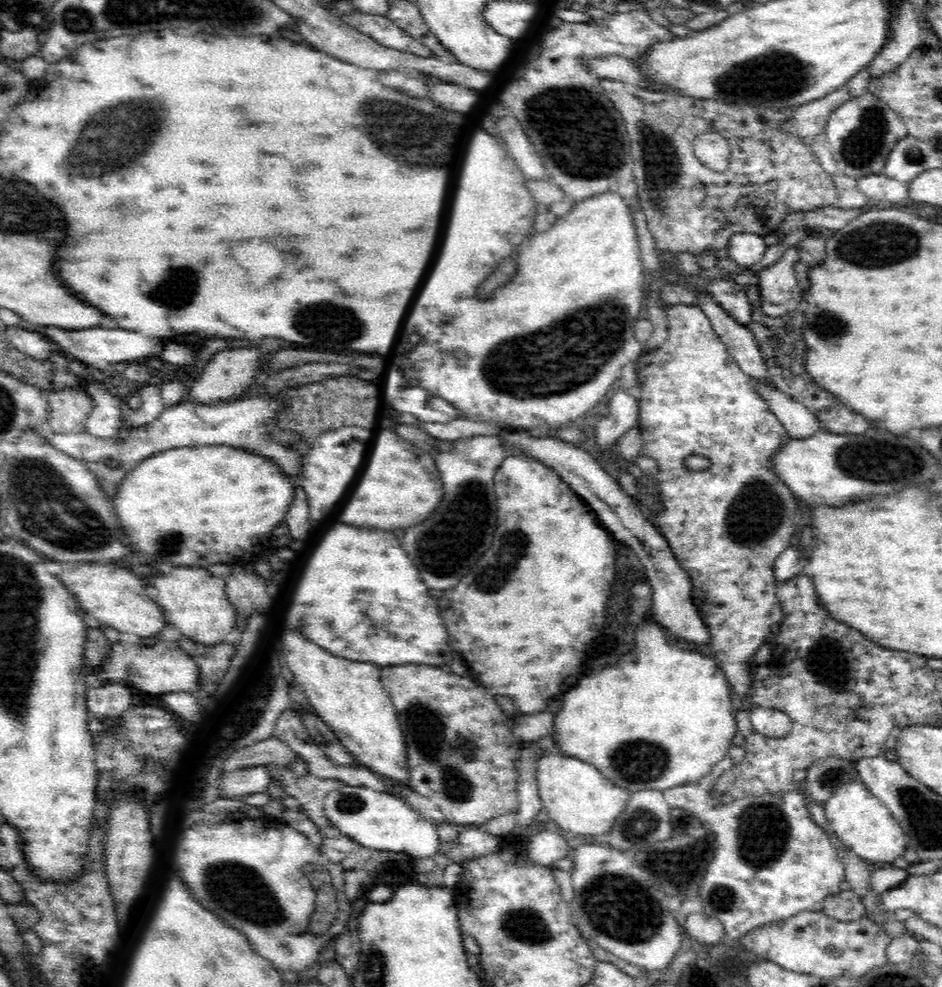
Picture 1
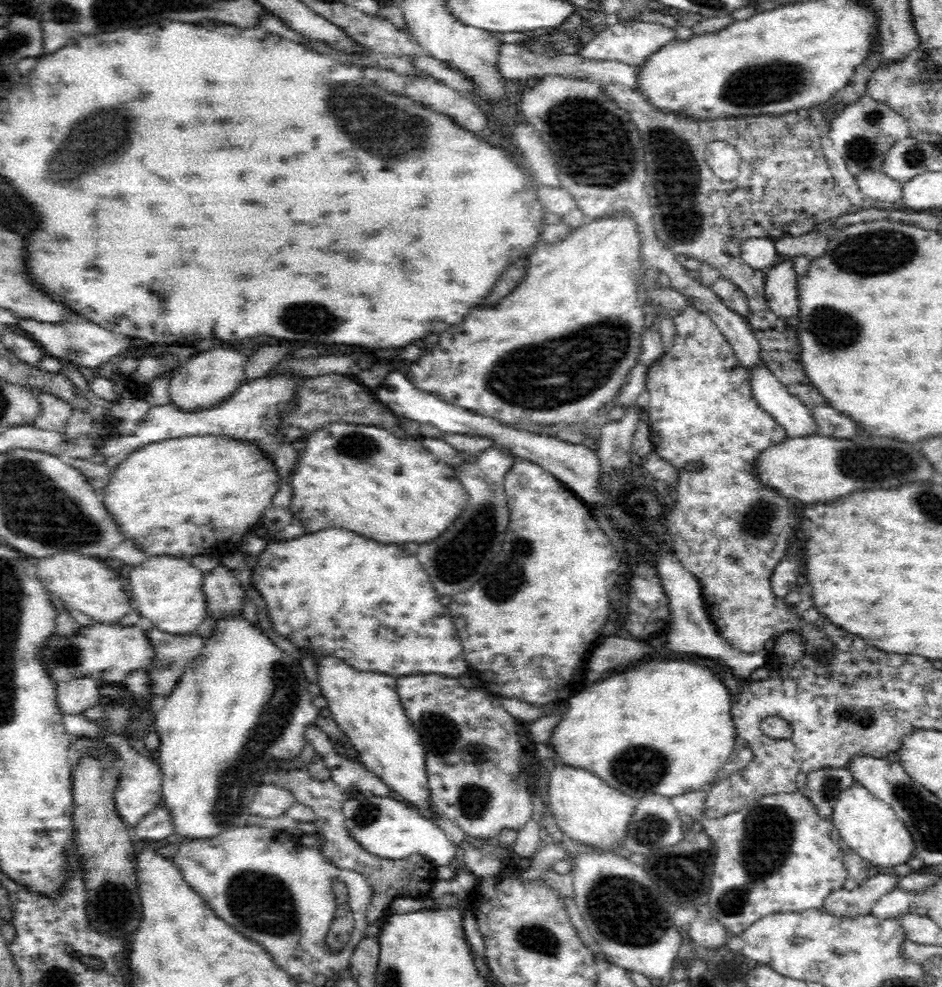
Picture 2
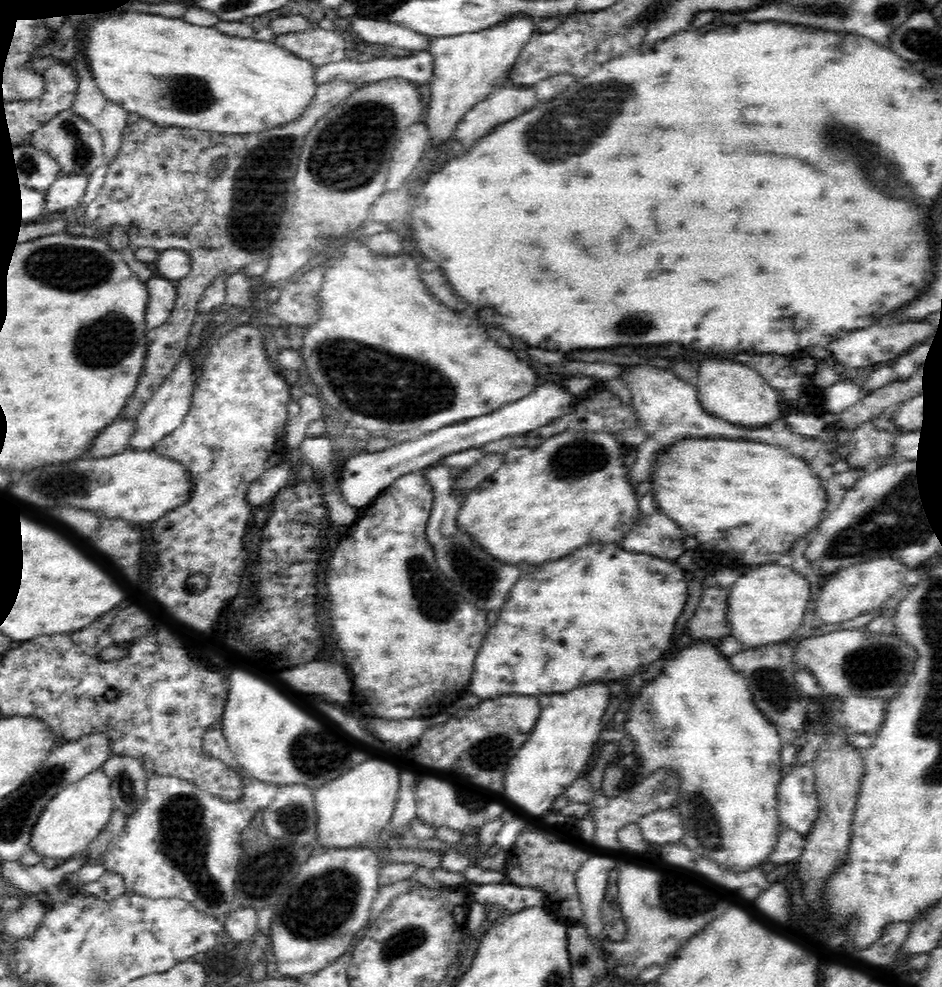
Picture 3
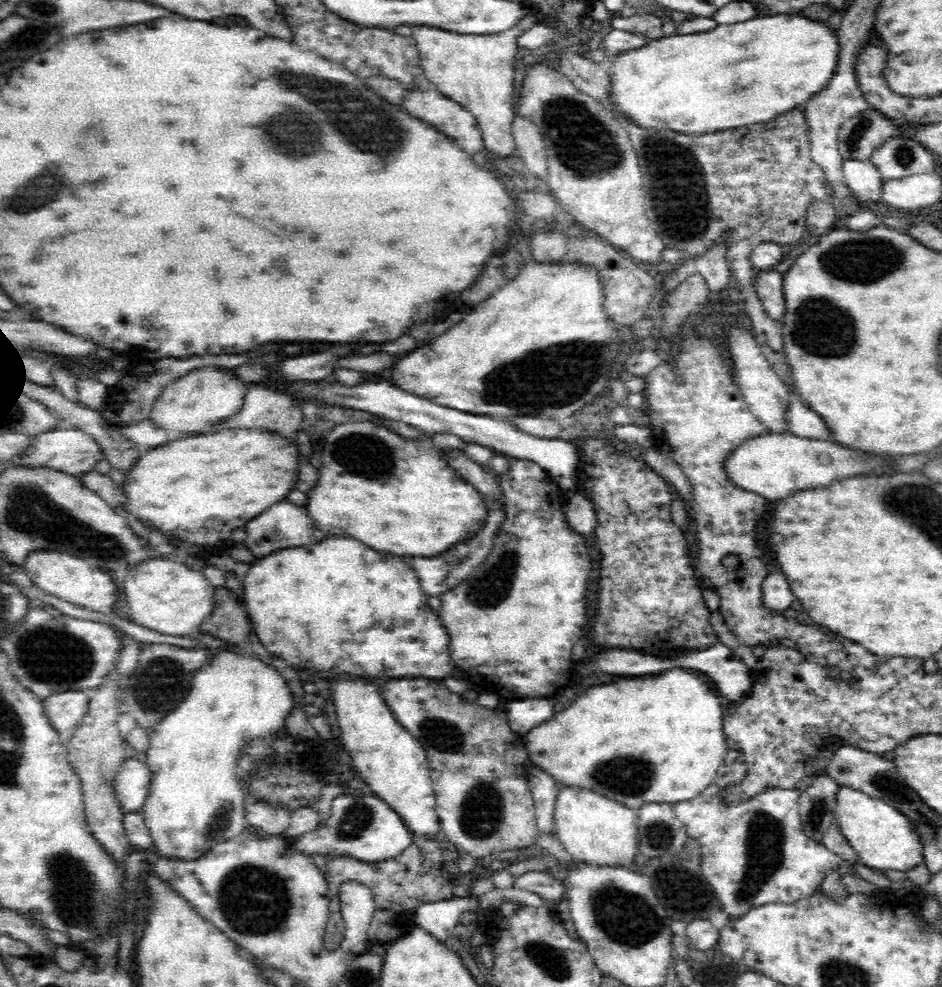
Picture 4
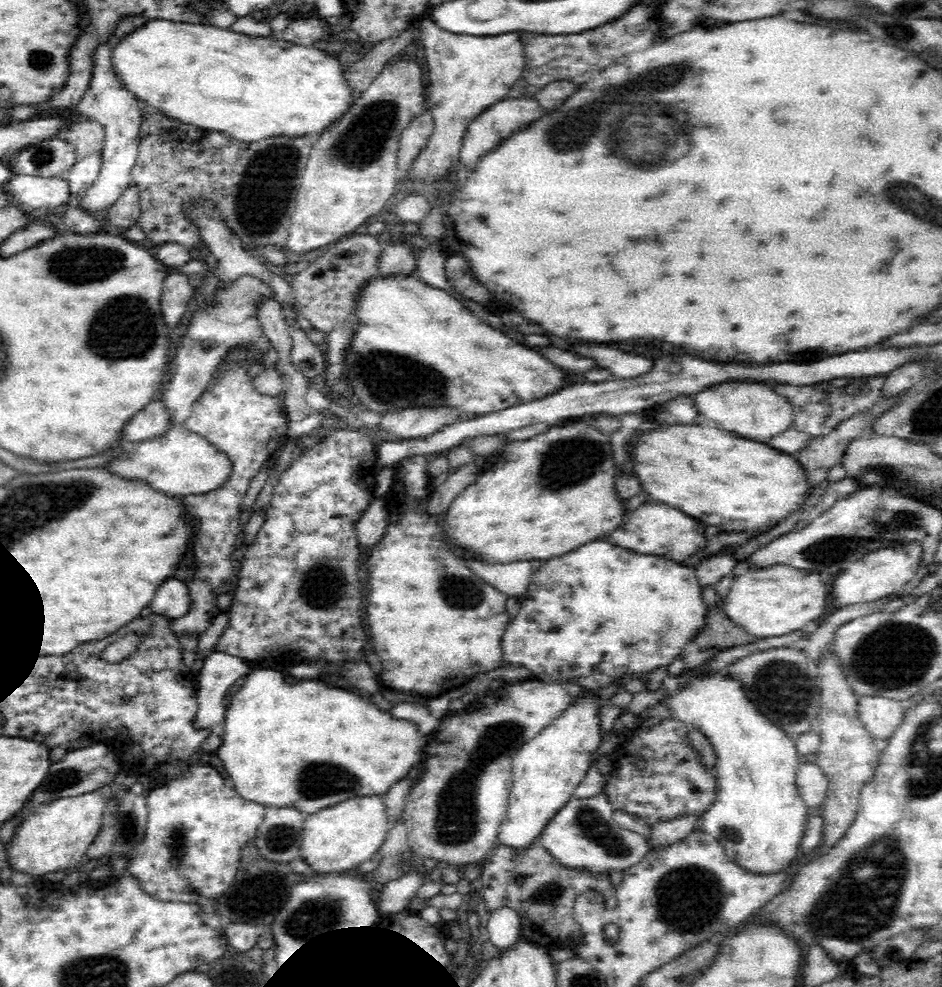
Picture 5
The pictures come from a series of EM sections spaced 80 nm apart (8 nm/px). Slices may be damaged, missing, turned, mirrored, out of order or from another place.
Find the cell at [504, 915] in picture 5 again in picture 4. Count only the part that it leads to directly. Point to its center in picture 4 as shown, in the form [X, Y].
[440, 918]

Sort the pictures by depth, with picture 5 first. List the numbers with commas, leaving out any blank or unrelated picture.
5, 4, 3, 2, 1

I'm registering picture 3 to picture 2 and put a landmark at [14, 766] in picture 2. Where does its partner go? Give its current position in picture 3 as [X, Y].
[920, 779]

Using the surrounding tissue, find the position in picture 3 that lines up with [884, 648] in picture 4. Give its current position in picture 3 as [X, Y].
[69, 627]

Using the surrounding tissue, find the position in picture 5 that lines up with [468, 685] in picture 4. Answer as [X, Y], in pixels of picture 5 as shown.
[473, 685]

